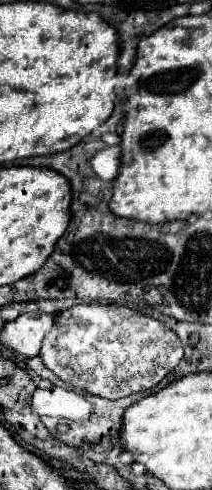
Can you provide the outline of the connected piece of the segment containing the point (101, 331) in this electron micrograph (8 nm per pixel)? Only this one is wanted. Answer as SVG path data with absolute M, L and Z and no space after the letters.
M91 303L75 305L57 315L53 331L43 339L41 357L45 367L49 367L65 383L83 389L91 395L99 395L103 399L121 399L155 387L167 373L171 373L179 365L183 357L183 345L163 321L143 315L133 307Z

